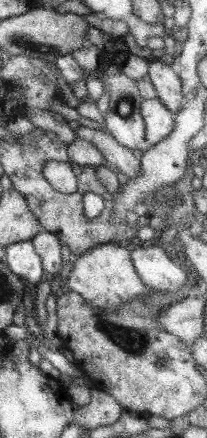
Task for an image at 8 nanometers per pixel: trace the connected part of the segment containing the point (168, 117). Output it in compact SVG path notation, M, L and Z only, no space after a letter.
M156 97L142 99L141 118L145 122L146 142L150 146L166 138L174 128L173 113L168 111Z

